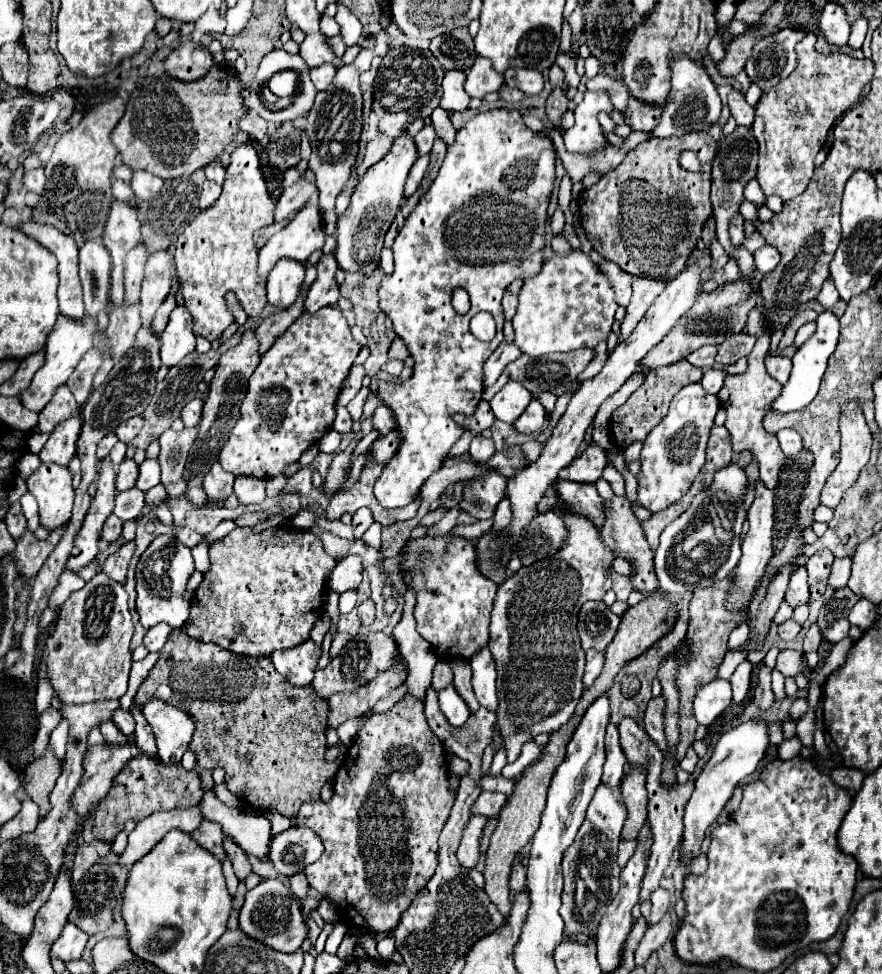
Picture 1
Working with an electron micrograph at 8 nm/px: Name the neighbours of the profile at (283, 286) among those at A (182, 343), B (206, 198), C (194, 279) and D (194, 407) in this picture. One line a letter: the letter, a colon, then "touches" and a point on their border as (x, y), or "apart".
A: apart
B: apart
C: touches (264, 291)
D: apart

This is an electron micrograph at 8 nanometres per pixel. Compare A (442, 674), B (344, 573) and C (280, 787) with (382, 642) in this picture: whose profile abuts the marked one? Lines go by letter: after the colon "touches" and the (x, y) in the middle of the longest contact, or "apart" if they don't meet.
A: apart
B: apart
C: touches (317, 692)

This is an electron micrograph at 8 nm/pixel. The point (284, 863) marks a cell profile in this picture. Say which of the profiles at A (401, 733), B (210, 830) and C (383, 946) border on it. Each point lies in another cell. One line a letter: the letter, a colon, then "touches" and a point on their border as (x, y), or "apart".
A: touches (318, 836)
B: apart
C: apart

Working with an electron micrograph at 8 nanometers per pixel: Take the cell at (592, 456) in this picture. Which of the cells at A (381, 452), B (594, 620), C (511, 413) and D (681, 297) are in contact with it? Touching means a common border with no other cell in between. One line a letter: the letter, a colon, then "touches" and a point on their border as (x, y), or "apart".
A: apart
B: apart
C: apart
D: touches (568, 463)

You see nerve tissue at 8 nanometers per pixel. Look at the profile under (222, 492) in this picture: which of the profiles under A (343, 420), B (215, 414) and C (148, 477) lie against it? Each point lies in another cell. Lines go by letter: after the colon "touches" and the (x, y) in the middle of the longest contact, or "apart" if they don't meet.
A: apart
B: touches (203, 480)
C: apart

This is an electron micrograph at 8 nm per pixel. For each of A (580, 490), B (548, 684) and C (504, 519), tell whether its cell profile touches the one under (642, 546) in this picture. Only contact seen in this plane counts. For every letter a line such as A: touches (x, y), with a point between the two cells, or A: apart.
A: touches (603, 515)
B: touches (606, 545)
C: apart

